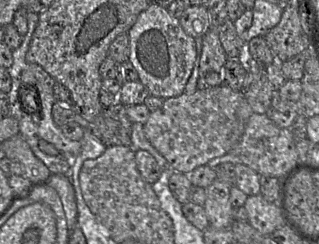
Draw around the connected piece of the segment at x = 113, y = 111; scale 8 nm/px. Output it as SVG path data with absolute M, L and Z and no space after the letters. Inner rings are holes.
M116 101L90 122L90 131L106 147L131 146L132 122L126 114L126 106Z

